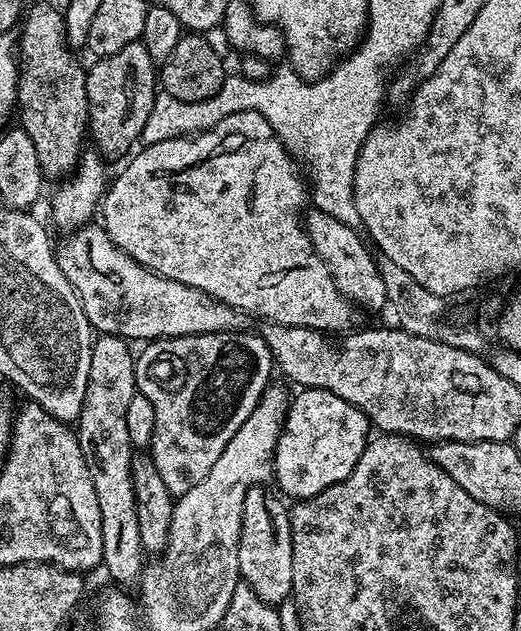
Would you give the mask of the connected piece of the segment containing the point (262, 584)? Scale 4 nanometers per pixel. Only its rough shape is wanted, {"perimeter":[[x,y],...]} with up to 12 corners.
{"perimeter":[[245,493],[239,578],[279,605],[293,585],[288,504]]}

